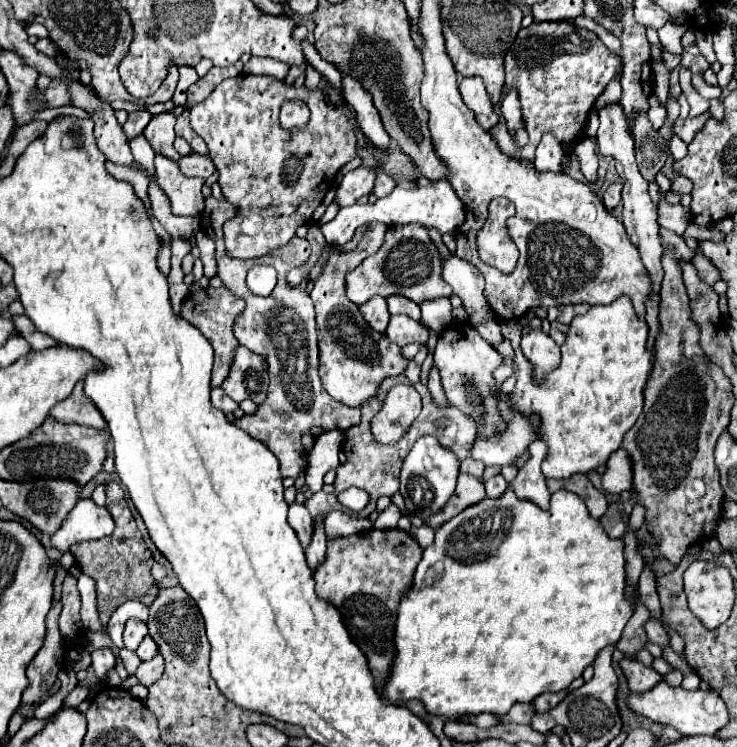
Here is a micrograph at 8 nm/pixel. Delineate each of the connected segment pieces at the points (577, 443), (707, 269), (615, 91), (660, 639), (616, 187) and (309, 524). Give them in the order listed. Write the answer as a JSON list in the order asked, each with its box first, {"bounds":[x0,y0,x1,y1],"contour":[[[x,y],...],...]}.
[{"bounds":[512,295,654,479],"contour":[[[622,295],[620,299],[608,303],[608,305],[594,305],[588,313],[578,315],[570,323],[570,333],[566,335],[566,341],[562,343],[562,361],[560,365],[550,373],[546,383],[534,385],[530,379],[532,365],[522,357],[520,345],[514,347],[516,351],[516,373],[518,381],[512,391],[512,399],[520,413],[540,415],[540,439],[548,443],[548,457],[542,463],[544,475],[554,479],[566,479],[574,473],[588,473],[592,469],[598,469],[604,465],[612,451],[616,451],[622,445],[624,433],[636,423],[636,419],[642,413],[644,407],[644,387],[652,373],[654,353],[648,349],[648,323],[638,319],[632,301]]]},{"bounds":[692,253,720,287],"contour":[[[696,253],[696,257],[692,259],[692,265],[696,267],[700,279],[702,279],[706,285],[714,287],[714,283],[720,281],[720,271],[718,271],[718,267],[712,265],[712,263],[702,255],[702,253]]]},{"bounds":[594,79,620,111],"contour":[[[614,79],[608,83],[608,87],[604,89],[604,93],[596,99],[594,107],[600,111],[602,107],[608,107],[608,105],[614,105],[614,103],[620,103],[620,79]]]},{"bounds":[646,619,670,647],"contour":[[[648,619],[646,631],[648,631],[648,639],[650,639],[652,643],[656,643],[658,647],[668,647],[668,645],[670,645],[670,635],[664,631],[664,627],[662,627],[660,621]]]},{"bounds":[602,183,622,209],"contour":[[[610,183],[608,189],[602,195],[602,201],[608,209],[614,209],[620,203],[620,193],[622,193],[622,183]]]},{"bounds":[288,503,314,549],"contour":[[[292,503],[288,509],[288,523],[296,531],[300,545],[306,549],[314,533],[314,521],[312,515],[308,515],[308,509],[302,503]]]}]

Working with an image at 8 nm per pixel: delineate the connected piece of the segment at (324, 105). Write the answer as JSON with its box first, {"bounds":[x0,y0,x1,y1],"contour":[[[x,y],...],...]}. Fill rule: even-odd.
{"bounds":[190,75,356,259],"contour":[[[238,75],[238,77],[232,77],[232,79],[224,79],[224,81],[210,93],[210,97],[206,97],[202,103],[198,103],[198,105],[192,107],[192,111],[190,111],[190,125],[192,125],[192,129],[206,141],[208,151],[210,151],[210,157],[212,157],[212,161],[216,163],[216,169],[218,169],[218,173],[220,173],[218,183],[220,183],[220,187],[222,187],[222,193],[226,195],[228,203],[232,203],[232,205],[236,207],[236,215],[234,215],[230,221],[224,223],[224,239],[226,239],[226,251],[228,251],[228,255],[238,257],[238,259],[254,259],[254,257],[266,255],[268,251],[272,251],[272,249],[282,247],[284,243],[288,243],[288,241],[294,237],[294,233],[296,233],[296,229],[298,229],[300,225],[310,223],[312,213],[314,213],[316,207],[322,203],[326,191],[330,189],[336,171],[338,171],[342,165],[346,165],[348,161],[352,161],[352,159],[356,157],[356,137],[352,135],[352,119],[354,119],[354,111],[352,111],[350,107],[344,107],[344,111],[340,111],[338,107],[330,107],[330,103],[328,103],[328,99],[324,97],[324,91],[322,91],[322,89],[316,89],[316,91],[308,91],[306,87],[302,87],[302,89],[290,87],[290,89],[288,89],[288,87],[284,85],[284,81],[278,81],[278,79],[266,77],[266,75]],[[294,99],[304,101],[304,103],[310,107],[312,117],[310,117],[310,123],[308,123],[304,129],[288,133],[288,131],[284,131],[284,129],[280,127],[280,123],[278,123],[278,113],[280,113],[280,105],[282,105],[284,101],[294,101]]]}

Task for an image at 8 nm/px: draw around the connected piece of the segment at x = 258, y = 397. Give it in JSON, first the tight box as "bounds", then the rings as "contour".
{"bounds":[222,345,268,405],"contour":[[[238,345],[230,365],[230,373],[222,383],[226,395],[236,403],[244,399],[260,405],[268,395],[268,363],[262,355],[250,351],[244,345]]]}

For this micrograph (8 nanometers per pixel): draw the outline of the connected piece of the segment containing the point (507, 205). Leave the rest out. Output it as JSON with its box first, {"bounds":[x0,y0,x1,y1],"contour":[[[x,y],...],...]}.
{"bounds":[478,199,518,275],"contour":[[[494,199],[490,203],[488,221],[478,233],[480,259],[506,275],[514,271],[518,261],[518,247],[506,229],[506,221],[512,215],[516,215],[516,209],[508,199]]]}

